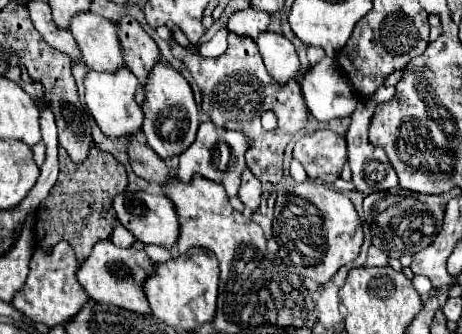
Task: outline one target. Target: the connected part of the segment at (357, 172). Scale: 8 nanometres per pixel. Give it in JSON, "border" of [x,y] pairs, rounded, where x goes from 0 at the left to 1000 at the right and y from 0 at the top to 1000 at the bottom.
{"border":[[[827,257],[818,263],[805,287],[792,287],[775,305],[771,317],[771,335],[758,347],[758,383],[749,395],[749,425],[753,425],[753,491],[762,503],[762,545],[771,557],[771,569],[788,575],[788,581],[805,581],[805,575],[823,575],[823,569],[844,569],[844,563],[857,563],[861,557],[861,539],[857,539],[857,515],[844,491],[844,479],[831,467],[831,449],[827,443],[814,443],[797,425],[797,371],[801,371],[801,353],[810,341],[810,323],[831,305],[831,299],[844,299],[853,287],[853,257]]]}

